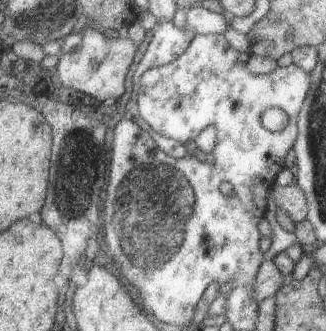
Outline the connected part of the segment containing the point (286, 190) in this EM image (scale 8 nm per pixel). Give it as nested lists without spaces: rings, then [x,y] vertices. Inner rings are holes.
[[[292,179],[291,183],[285,186],[273,185],[269,189],[269,196],[272,197],[276,206],[286,213],[294,223],[302,221],[307,214],[307,203],[304,192],[300,189],[297,181]]]

